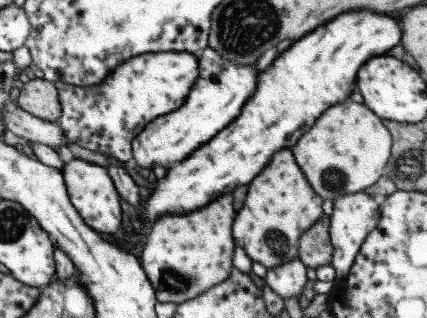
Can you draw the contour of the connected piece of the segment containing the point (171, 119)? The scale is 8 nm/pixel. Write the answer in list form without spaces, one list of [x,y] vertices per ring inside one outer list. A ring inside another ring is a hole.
[[[208,45],[196,53],[198,74],[193,87],[185,96],[185,103],[167,115],[152,119],[132,140],[132,159],[143,169],[159,163],[167,169],[172,163],[185,159],[197,146],[207,143],[218,131],[227,127],[241,106],[252,97],[260,75],[253,64],[239,65],[223,59]]]

